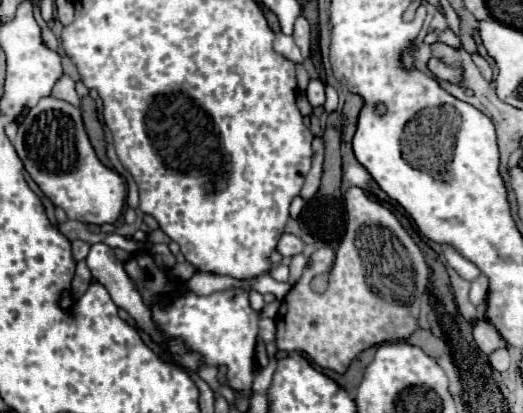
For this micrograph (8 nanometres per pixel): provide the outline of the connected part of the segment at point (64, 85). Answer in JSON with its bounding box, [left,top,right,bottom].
[52,76,80,106]

